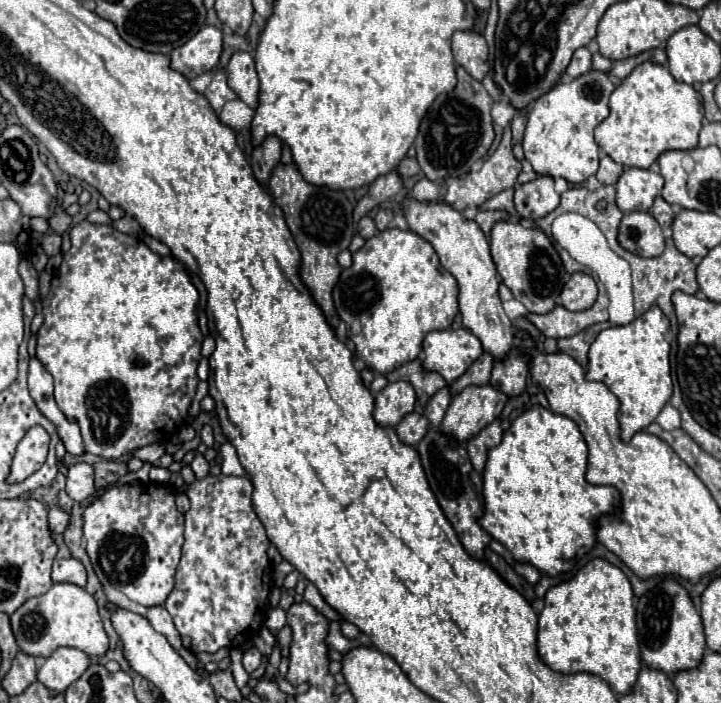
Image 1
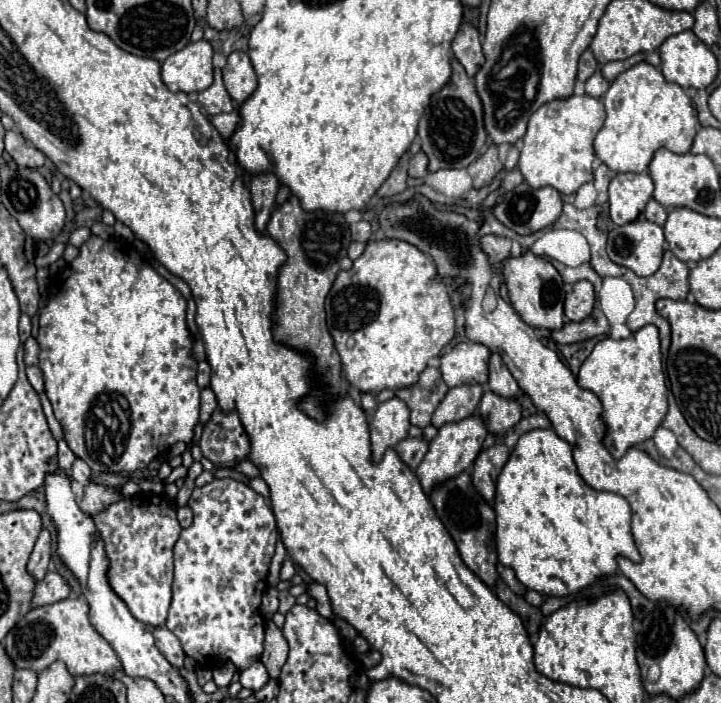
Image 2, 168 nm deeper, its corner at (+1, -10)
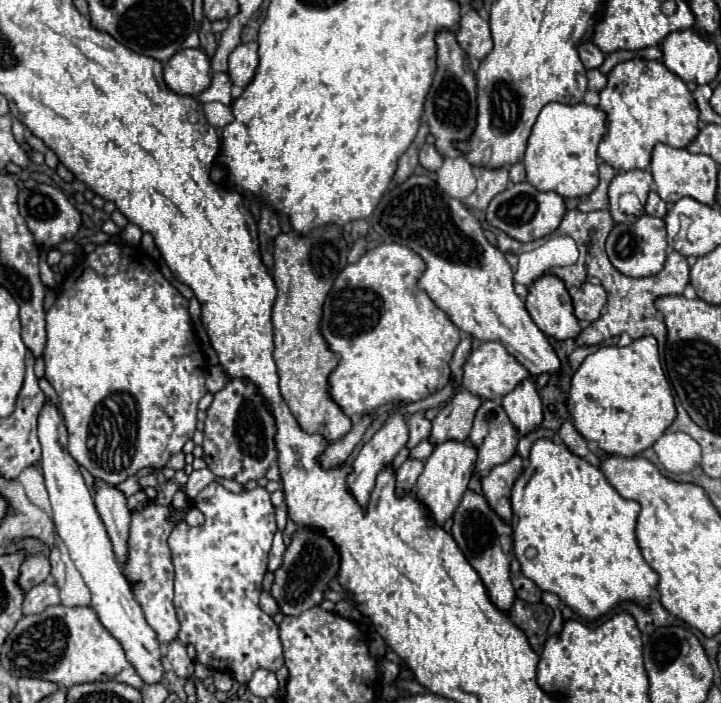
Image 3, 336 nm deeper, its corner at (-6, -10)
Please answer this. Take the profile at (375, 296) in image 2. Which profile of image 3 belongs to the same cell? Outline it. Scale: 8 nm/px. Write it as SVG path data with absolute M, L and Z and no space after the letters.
M383 243L367 251L357 263L347 265L335 279L329 297L323 303L321 335L329 349L339 357L337 367L329 375L329 395L347 417L375 415L381 405L415 403L433 395L449 383L449 363L459 345L461 331L447 319L425 291L415 287L415 279L423 275L423 259L405 245Z

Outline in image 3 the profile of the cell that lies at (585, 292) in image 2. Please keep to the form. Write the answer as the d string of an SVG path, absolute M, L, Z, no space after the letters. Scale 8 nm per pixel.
M583 283L577 293L573 295L573 309L579 321L597 321L601 315L601 309L607 303L607 293L601 285L595 283Z

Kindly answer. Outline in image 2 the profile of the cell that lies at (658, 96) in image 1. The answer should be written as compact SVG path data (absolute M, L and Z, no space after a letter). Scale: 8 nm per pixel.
M638 63L636 67L624 71L624 75L618 75L612 81L610 89L602 97L602 103L606 107L606 121L594 139L594 151L600 157L600 161L604 165L608 165L614 173L628 173L628 171L644 173L648 169L654 153L660 147L664 147L672 153L680 153L680 155L690 151L692 139L696 137L696 125L698 125L692 101L680 85L668 83L656 67L652 67L648 63Z

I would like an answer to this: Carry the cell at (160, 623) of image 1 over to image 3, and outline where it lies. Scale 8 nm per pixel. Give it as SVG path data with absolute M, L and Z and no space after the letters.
M179 641L169 643L169 645L167 645L167 651L165 651L165 657L169 659L173 671L175 671L181 679L193 677L193 661L189 659L189 655L187 655L183 643L179 643Z

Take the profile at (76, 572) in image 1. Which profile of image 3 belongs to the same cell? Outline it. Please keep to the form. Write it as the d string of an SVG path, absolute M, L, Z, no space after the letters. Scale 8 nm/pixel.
M51 581L35 585L23 599L23 615L41 613L49 605L59 605L59 589Z

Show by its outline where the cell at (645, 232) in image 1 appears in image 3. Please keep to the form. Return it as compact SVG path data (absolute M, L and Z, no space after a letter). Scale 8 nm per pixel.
M641 215L635 223L625 225L625 223L617 223L613 225L607 243L605 243L607 255L611 265L627 275L627 277L649 277L649 275L657 275L663 269L665 257L667 257L667 233L663 227L663 219L659 217L651 217L651 215Z

